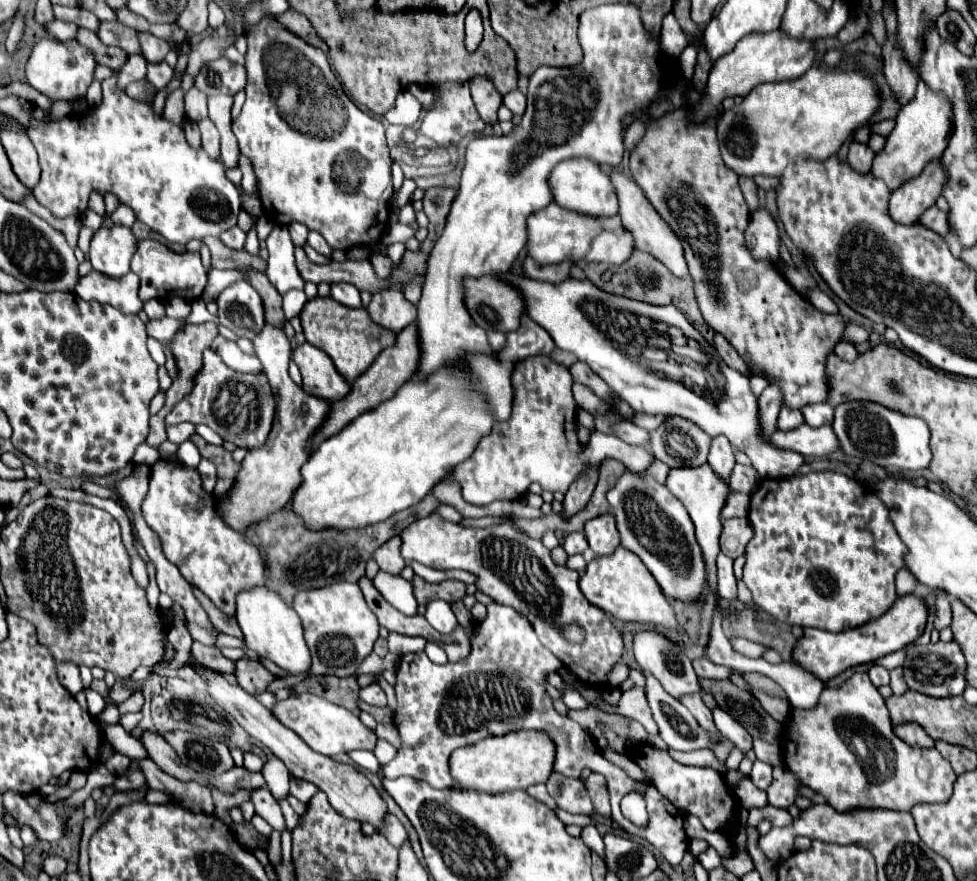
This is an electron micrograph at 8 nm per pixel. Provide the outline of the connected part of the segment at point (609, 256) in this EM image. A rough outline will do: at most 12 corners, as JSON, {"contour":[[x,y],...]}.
{"contour":[[550,203],[526,225],[528,255],[624,263],[634,251],[620,217]]}

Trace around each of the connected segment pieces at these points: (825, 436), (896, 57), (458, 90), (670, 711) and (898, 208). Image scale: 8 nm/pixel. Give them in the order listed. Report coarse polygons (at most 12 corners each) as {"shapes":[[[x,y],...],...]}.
{"shapes":[[[804,423],[772,433],[770,443],[800,455],[830,455],[838,439],[830,425]],[[884,5],[888,41],[882,47],[884,77],[900,105],[918,85],[918,73],[894,47],[896,11]],[[468,83],[434,85],[422,135],[442,147],[484,129]],[[652,675],[646,699],[668,747],[710,745],[688,709]],[[940,161],[890,195],[888,213],[900,225],[918,223],[940,197]]]}

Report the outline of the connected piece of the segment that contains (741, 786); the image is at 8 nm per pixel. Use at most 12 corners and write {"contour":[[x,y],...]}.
{"contour":[[748,777],[738,781],[735,796],[746,809],[768,807],[766,791]]}

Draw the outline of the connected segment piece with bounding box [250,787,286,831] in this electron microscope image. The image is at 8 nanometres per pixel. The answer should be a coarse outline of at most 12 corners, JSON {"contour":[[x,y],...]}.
{"contour":[[268,787],[252,789],[256,813],[282,831],[282,809]]}

